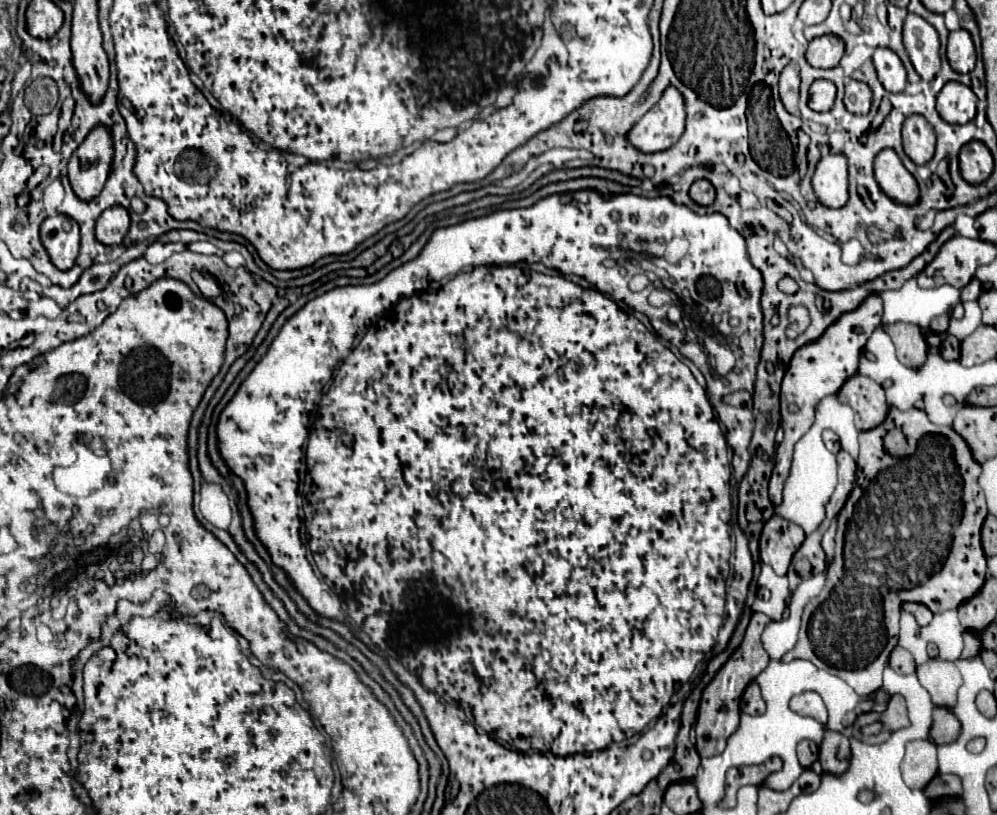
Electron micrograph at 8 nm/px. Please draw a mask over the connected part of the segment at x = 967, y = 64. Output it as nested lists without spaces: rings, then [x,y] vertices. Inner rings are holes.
[[[954,30],[948,36],[948,62],[952,70],[960,74],[968,74],[974,70],[976,50],[970,34],[966,30]]]

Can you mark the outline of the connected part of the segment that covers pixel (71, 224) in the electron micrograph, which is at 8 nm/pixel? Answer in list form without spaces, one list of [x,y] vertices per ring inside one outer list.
[[[64,214],[46,218],[40,226],[40,240],[58,270],[70,270],[74,266],[80,246],[80,228],[72,218]]]

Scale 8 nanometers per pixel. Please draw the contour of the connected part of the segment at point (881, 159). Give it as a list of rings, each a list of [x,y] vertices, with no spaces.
[[[890,148],[882,150],[874,160],[874,176],[882,192],[898,204],[912,206],[920,198],[916,178],[904,168],[898,154]]]

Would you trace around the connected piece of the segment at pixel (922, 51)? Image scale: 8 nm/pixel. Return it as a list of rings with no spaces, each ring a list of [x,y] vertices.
[[[908,14],[903,24],[904,46],[914,70],[930,82],[940,70],[940,40],[936,28],[918,14]]]

